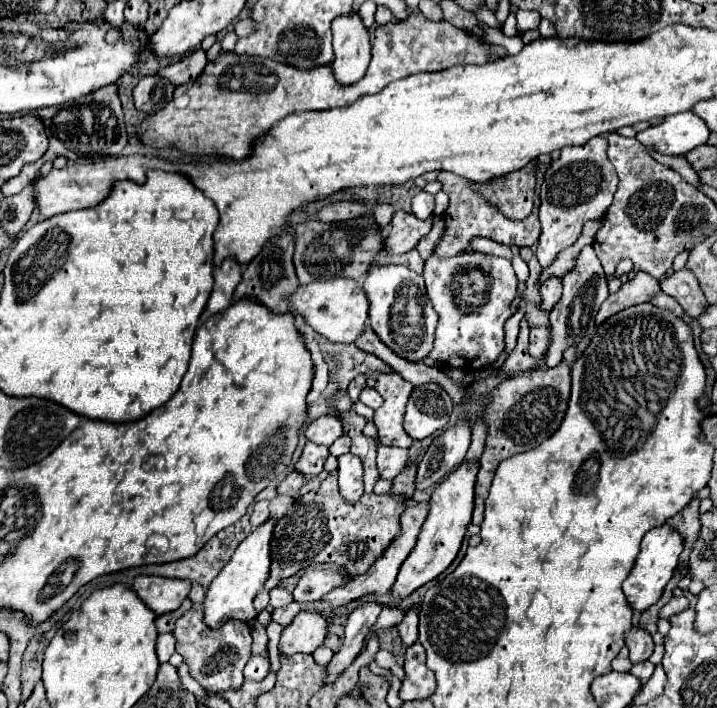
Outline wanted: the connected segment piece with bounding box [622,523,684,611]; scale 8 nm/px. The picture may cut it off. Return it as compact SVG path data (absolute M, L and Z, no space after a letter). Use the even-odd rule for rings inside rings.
M666 523L660 525L660 527L650 529L644 535L642 549L640 549L640 555L636 559L636 565L634 565L634 569L630 571L628 579L622 585L632 609L646 611L650 605L654 605L662 597L664 587L674 577L674 571L678 567L678 559L680 559L682 551L684 551L684 537L676 529L668 527Z

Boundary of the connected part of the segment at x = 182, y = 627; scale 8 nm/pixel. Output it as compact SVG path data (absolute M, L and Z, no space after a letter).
M194 603L188 613L184 613L176 621L176 651L184 657L186 665L190 667L190 675L208 691L228 691L242 687L242 671L246 661L250 659L252 635L250 627L244 621L228 619L220 629L212 629L204 623L204 607L202 603Z

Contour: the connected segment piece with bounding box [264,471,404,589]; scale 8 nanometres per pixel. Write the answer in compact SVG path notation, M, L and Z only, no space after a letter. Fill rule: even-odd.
M332 471L328 479L322 481L318 491L302 495L294 503L294 507L276 523L274 537L272 537L270 579L266 581L264 589L274 589L282 579L310 565L318 565L318 563L342 569L344 573L348 573L348 577L364 575L376 563L376 559L388 549L388 545L400 535L400 513L402 511L404 511L404 505L400 499L390 497L390 495L374 495L374 493L362 497L356 505L348 505L338 493L338 471Z

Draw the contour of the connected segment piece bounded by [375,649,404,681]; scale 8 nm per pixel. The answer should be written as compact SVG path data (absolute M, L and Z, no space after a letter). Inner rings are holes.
M380 649L375 655L375 661L380 667L390 669L398 679L404 681L404 667L396 663L394 655L391 652L385 649Z

